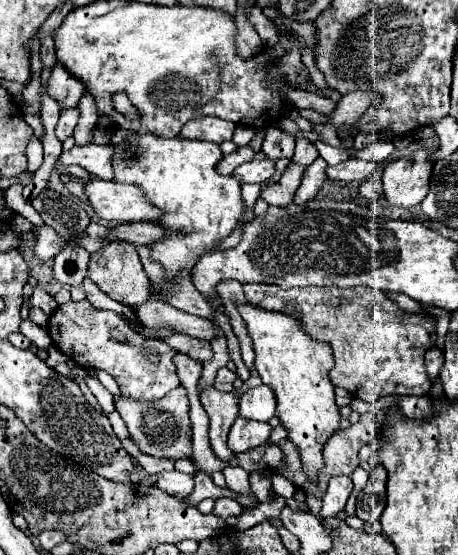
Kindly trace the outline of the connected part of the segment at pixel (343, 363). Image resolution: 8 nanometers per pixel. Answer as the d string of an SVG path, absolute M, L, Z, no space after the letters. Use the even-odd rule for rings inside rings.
M249 284L243 286L243 290L251 306L291 314L301 322L301 328L313 340L331 346L335 367L329 372L329 377L335 387L341 386L369 404L373 404L385 394L429 394L431 380L425 370L423 354L431 348L431 336L421 326L401 324L395 318L399 308L393 300L389 300L385 292L373 288L335 286L307 286L283 290L271 284ZM375 310L377 320L373 320Z

